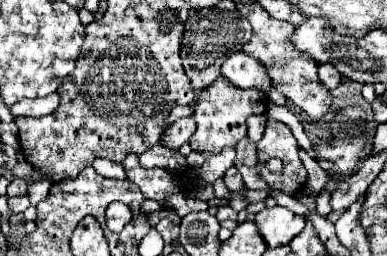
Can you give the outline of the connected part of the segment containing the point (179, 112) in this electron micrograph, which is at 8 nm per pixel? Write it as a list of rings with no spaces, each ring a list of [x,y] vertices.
[[[188,104],[188,106],[174,106],[172,110],[170,110],[170,116],[168,116],[168,122],[166,122],[166,126],[170,126],[170,124],[174,124],[176,120],[180,120],[180,118],[186,118],[186,116],[190,116],[194,112],[194,108]]]

